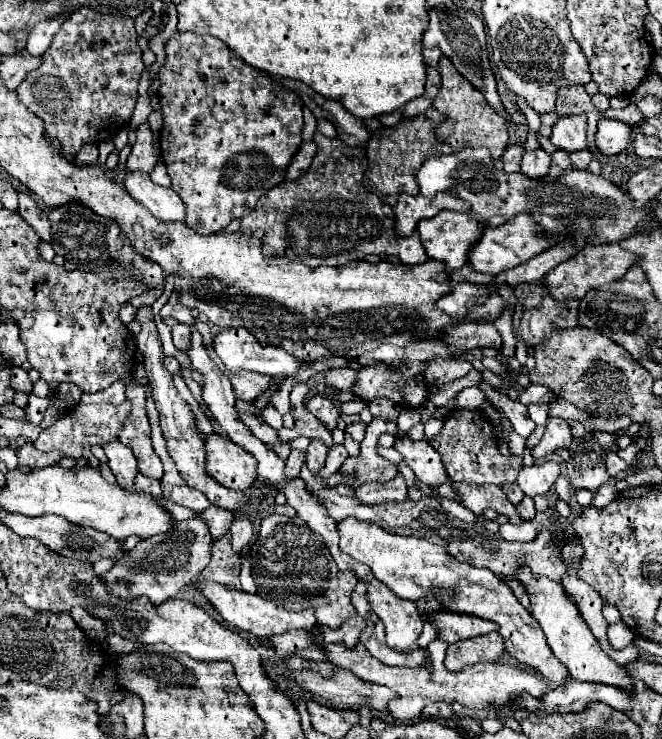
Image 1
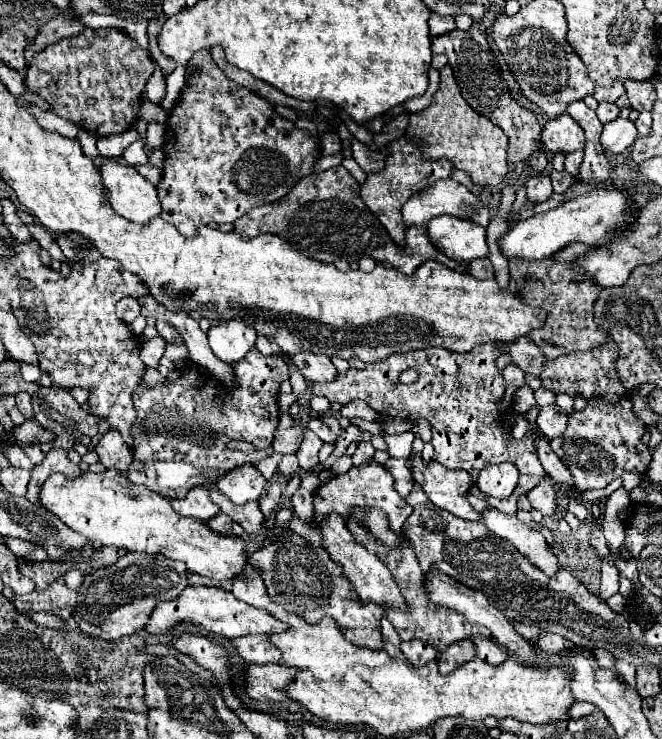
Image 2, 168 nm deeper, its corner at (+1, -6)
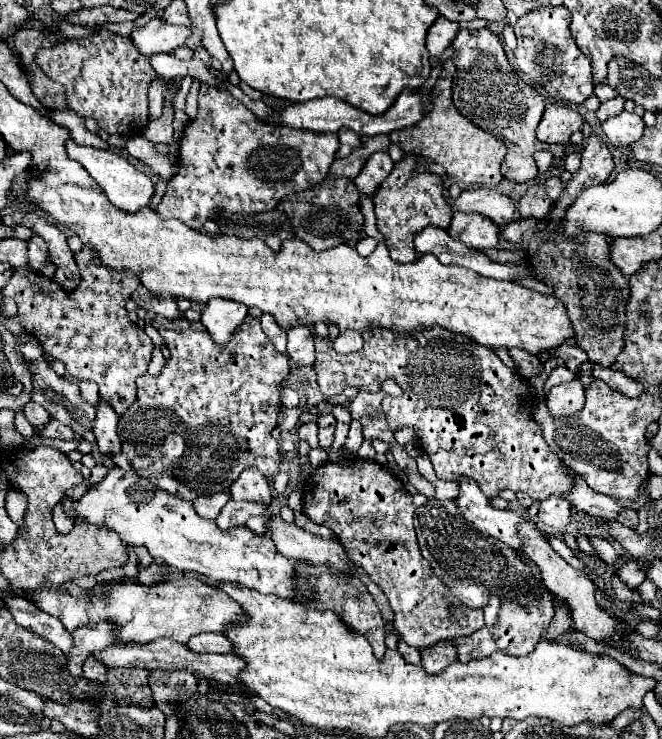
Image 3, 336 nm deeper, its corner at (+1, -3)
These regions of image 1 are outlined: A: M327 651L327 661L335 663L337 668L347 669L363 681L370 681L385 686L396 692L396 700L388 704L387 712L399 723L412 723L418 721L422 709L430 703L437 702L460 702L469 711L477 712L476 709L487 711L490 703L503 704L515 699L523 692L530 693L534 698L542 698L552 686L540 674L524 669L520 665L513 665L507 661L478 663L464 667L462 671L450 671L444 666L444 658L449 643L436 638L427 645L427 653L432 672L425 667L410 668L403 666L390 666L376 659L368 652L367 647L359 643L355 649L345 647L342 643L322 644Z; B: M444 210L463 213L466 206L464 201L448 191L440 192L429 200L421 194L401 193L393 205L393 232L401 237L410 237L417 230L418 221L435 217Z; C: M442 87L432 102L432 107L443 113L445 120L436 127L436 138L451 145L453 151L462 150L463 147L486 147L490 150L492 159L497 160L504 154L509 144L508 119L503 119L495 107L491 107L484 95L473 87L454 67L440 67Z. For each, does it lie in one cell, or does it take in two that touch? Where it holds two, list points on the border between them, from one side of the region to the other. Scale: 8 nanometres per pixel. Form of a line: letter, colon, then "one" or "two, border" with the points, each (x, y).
A: one
B: one
C: one

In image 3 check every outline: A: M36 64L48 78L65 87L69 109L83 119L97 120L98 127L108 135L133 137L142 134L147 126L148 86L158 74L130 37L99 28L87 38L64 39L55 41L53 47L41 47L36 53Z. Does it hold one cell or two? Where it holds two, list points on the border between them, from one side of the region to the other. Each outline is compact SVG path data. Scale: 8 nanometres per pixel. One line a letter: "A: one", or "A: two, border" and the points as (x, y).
A: one

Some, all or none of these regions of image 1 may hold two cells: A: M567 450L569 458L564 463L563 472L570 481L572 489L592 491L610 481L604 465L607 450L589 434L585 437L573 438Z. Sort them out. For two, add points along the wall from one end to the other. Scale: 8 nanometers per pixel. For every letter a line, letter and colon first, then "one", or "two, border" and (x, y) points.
A: one

